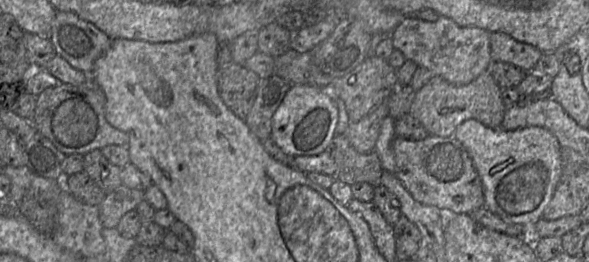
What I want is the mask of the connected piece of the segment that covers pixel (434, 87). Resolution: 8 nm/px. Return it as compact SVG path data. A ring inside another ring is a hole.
M487 70L466 85L454 85L441 76L433 77L415 92L409 113L427 130L428 135L454 136L456 128L468 119L475 119L489 128L501 128L507 107L501 97L502 90Z

